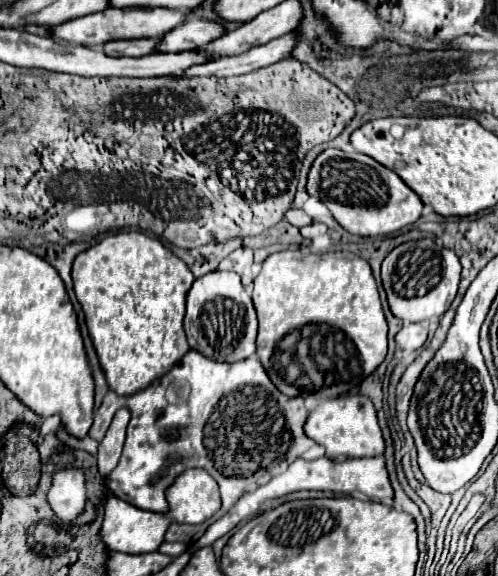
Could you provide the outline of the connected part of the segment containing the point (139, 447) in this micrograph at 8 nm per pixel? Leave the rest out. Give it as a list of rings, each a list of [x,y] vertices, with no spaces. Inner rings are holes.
[[[190,350],[168,376],[158,378],[146,390],[128,398],[108,392],[96,410],[90,436],[102,440],[120,408],[128,408],[132,420],[128,424],[122,458],[106,476],[106,488],[142,510],[166,510],[166,486],[186,468],[204,468],[218,482],[222,492],[222,508],[212,518],[218,520],[238,502],[246,488],[270,472],[272,466],[286,460],[288,464],[294,462],[314,444],[304,434],[308,418],[304,398],[290,398],[276,390],[258,356],[250,356],[244,362],[222,364]],[[208,424],[212,424],[212,450],[206,432]],[[170,428],[182,428],[180,442],[168,440]],[[170,460],[174,462],[168,464]],[[162,466],[164,474],[158,474]]]

